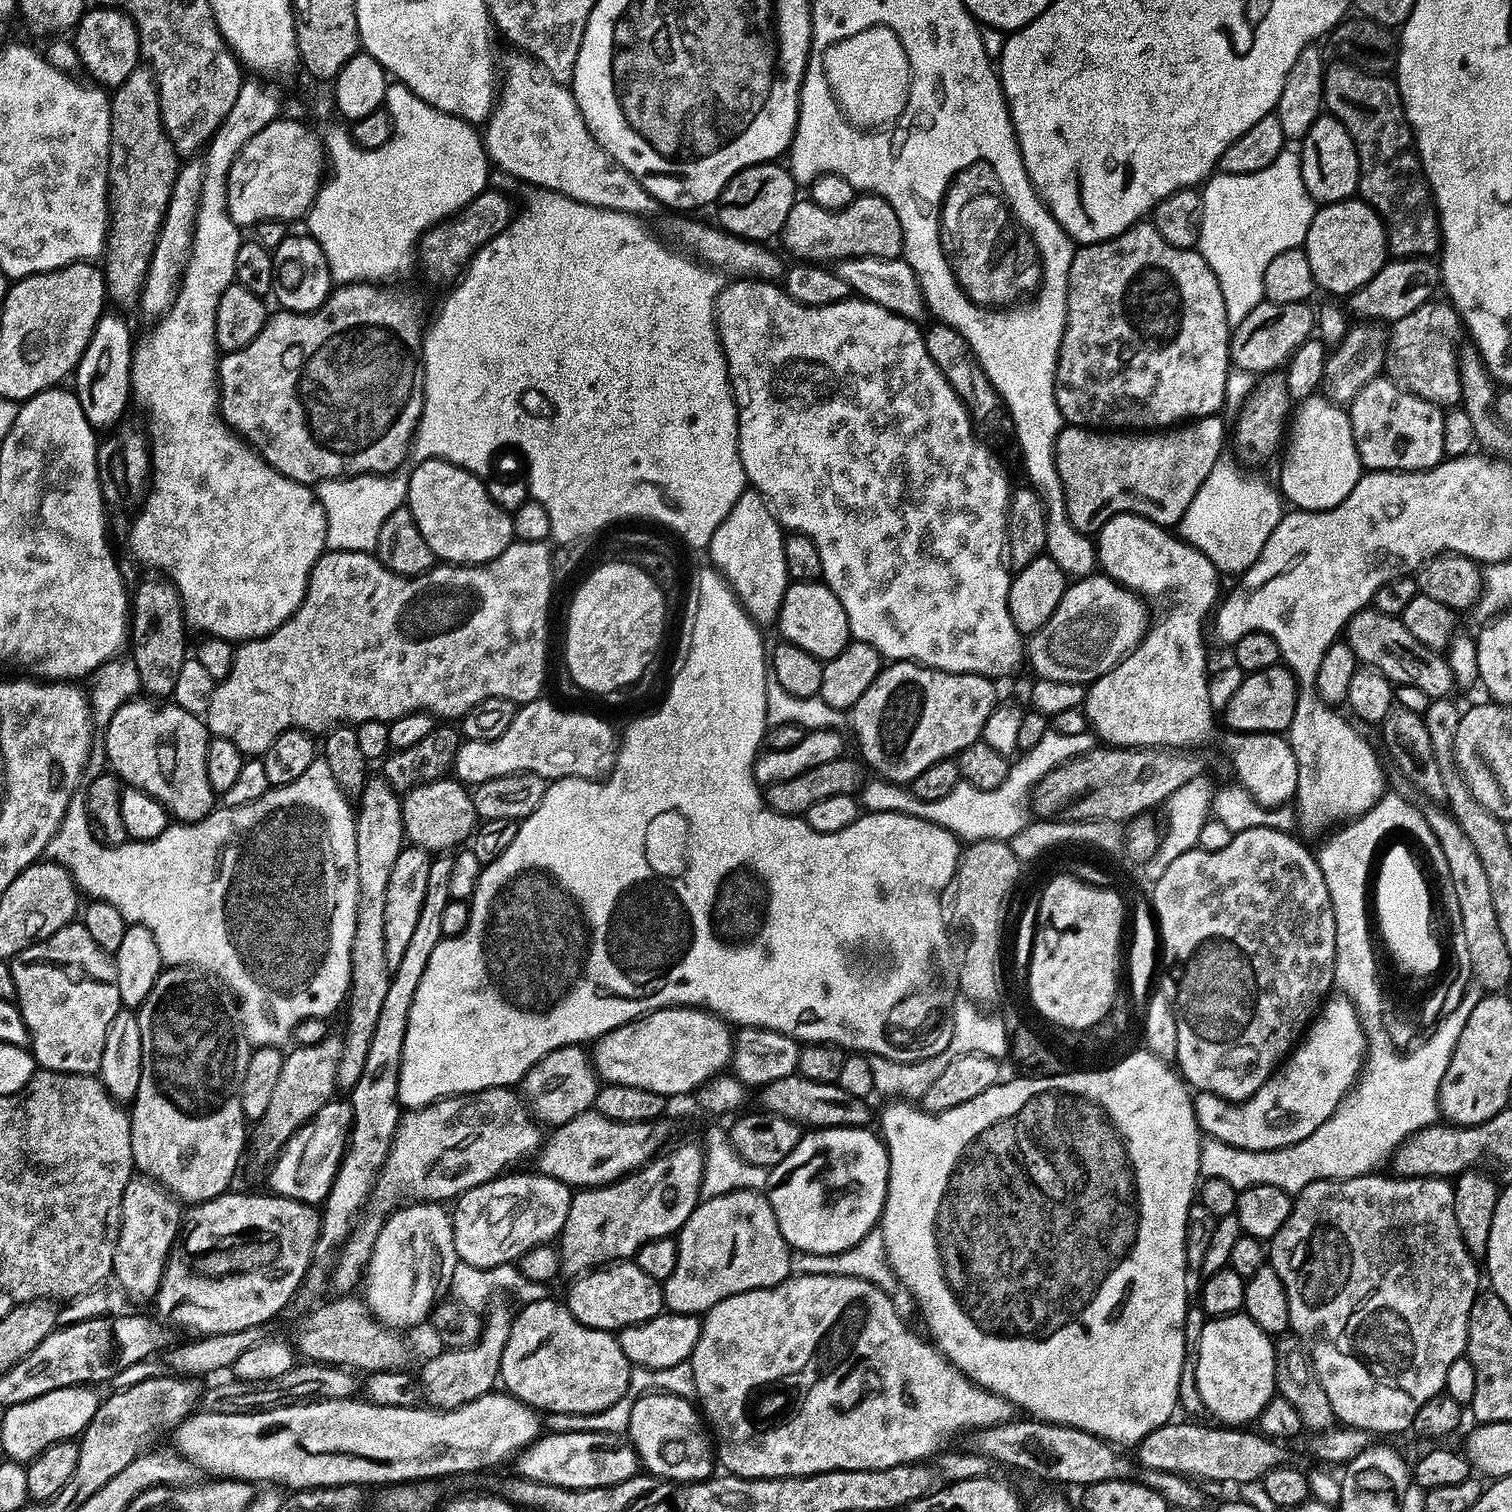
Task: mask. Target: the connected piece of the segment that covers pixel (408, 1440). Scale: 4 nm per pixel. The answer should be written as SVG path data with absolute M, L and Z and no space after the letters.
M507 1394L483 1396L461 1408L447 1410L429 1410L424 1406L383 1408L371 1402L359 1404L358 1401L359 1399L353 1398L293 1403L291 1406L269 1407L267 1412L229 1416L201 1411L189 1416L175 1429L175 1451L193 1469L200 1471L201 1468L202 1471L209 1472L212 1478L243 1480L256 1486L268 1486L271 1485L268 1484L271 1480L277 1480L280 1484L289 1484L289 1489L303 1490L341 1488L347 1484L399 1486L436 1482L441 1479L439 1476L464 1476L467 1472L484 1472L487 1468L496 1468L508 1459L511 1461L519 1457L525 1448L531 1448L542 1436L542 1420L539 1420L541 1417L537 1409L530 1408Z

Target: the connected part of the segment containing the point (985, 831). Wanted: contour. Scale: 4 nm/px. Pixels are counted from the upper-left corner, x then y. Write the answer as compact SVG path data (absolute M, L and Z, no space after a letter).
M1049 729L1045 738L1038 742L1034 749L1023 753L1012 764L1006 782L996 791L982 791L961 781L953 793L942 798L941 802L924 803L901 785L891 784L879 778L872 779L863 785L861 801L869 813L899 813L903 816L917 817L932 825L954 833L957 839L968 844L978 841L1011 842L1021 831L1032 822L1032 812L1027 806L1028 797L1035 791L1041 779L1048 776L1054 769L1068 764L1072 759L1088 755L1098 746L1097 737L1090 732L1082 735L1064 735L1056 729Z

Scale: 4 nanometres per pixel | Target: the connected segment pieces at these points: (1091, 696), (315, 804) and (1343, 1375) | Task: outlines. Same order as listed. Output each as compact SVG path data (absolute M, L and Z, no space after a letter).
M1116 516L1105 526L1098 534L1098 564L1103 575L1123 584L1137 596L1152 602L1169 600L1172 604L1180 605L1170 609L1168 617L1161 624L1153 623L1144 641L1133 652L1128 653L1114 671L1100 677L1087 689L1087 700L1082 711L1091 731L1105 745L1113 748L1203 749L1203 744L1211 738L1212 727L1216 724L1212 717L1214 705L1208 693L1210 673L1208 674L1208 648L1204 645L1204 619L1213 615L1221 599L1222 574L1216 569L1214 562L1206 558L1206 554L1193 548L1169 529L1160 528L1141 516Z
M317 758L313 765L310 766L302 779L294 782L292 785L287 785L285 788L272 788L269 790L262 799L254 801L254 803L241 808L227 808L225 806L217 807L216 811L211 812L205 820L197 824L181 824L177 823L175 826L169 827L166 834L162 834L162 838L157 840L146 840L143 842L129 842L123 844L121 848L113 848L106 846L104 841L100 839L92 830L92 823L88 820L88 811L84 805L83 799L77 798L72 801L70 810L66 814L66 818L62 822L62 826L58 830L56 837L50 842L48 851L46 853L47 859L53 864L60 864L62 867L67 868L69 874L72 875L76 881L76 887L86 897L91 898L93 901L105 900L110 906L114 906L122 913L122 918L128 925L137 924L146 930L150 930L150 934L154 934L154 938L158 942L158 950L162 954L165 965L168 968L199 968L200 971L208 973L209 976L216 976L228 987L229 992L233 993L235 999L242 1005L243 1015L246 1017L246 1024L256 1024L256 1032L264 1032L264 1036L256 1036L252 1039L251 1043L256 1048L278 1048L283 1049L289 1043L285 1038L284 1032L288 1032L292 1037L295 1037L299 1026L307 1020L323 1020L331 1018L340 1007L345 1007L346 1001L349 999L352 991L352 955L354 954L354 940L356 934L356 927L358 926L358 906L360 902L360 883L358 882L358 842L356 841L356 812L349 799L344 796L342 790L339 789L337 782L331 777L330 766L327 765L323 758Z
M1384 1174L1359 1176L1353 1180L1319 1180L1317 1184L1306 1186L1306 1190L1295 1197L1289 1220L1270 1241L1270 1267L1286 1286L1292 1319L1291 1331L1308 1351L1312 1367L1316 1369L1316 1377L1320 1379L1322 1386L1326 1386L1326 1395L1330 1397L1330 1406L1334 1406L1337 1421L1343 1427L1356 1428L1373 1437L1396 1436L1399 1432L1411 1433L1418 1410L1422 1410L1422 1406L1426 1406L1430 1398L1444 1392L1450 1366L1465 1359L1470 1310L1474 1310L1476 1297L1482 1291L1481 1265L1468 1253L1462 1230L1458 1230L1458 1218L1454 1218L1453 1185L1447 1180L1406 1180L1380 1175Z

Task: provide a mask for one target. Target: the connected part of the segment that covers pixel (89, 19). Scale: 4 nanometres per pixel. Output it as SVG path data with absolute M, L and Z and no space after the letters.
M101 6L85 12L74 29L74 45L85 73L93 76L95 83L105 90L115 90L124 85L126 78L141 67L140 35L136 23L118 8Z

